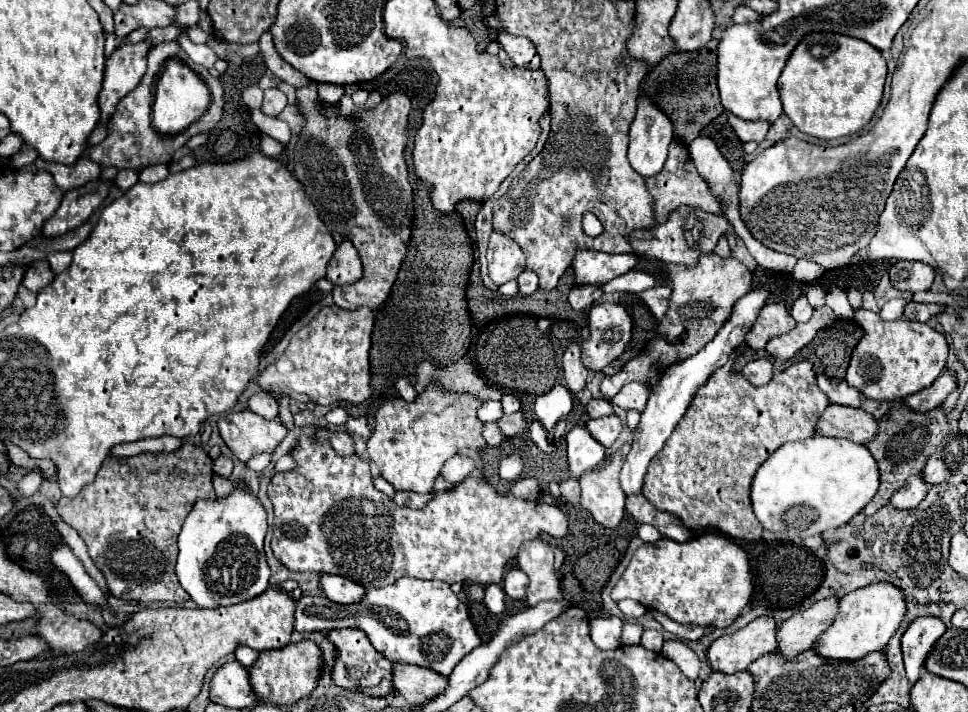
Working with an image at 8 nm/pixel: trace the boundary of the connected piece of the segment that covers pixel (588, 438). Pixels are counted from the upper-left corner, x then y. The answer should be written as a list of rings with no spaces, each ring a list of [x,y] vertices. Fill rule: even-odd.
[[[576,426],[566,434],[568,444],[568,468],[572,478],[580,478],[586,470],[600,464],[606,456],[606,448],[588,432],[586,426]]]

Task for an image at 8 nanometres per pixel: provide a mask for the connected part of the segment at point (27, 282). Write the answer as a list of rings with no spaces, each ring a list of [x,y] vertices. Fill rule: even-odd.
[[[32,262],[26,272],[24,272],[24,280],[22,280],[22,286],[26,286],[30,292],[38,294],[40,290],[44,290],[50,282],[54,280],[54,274],[48,266],[48,262]]]

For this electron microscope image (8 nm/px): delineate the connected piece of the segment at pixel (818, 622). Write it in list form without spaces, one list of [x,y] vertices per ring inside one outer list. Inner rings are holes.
[[[838,596],[824,598],[808,610],[796,612],[792,618],[782,622],[778,626],[778,650],[788,656],[810,650],[818,642],[820,634],[832,626],[838,614],[838,602]]]

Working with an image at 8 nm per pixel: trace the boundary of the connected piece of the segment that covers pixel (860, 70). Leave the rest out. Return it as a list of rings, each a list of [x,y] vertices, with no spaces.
[[[810,34],[796,46],[778,78],[784,114],[800,132],[820,140],[852,136],[878,110],[886,74],[886,60],[874,46],[840,34]]]

